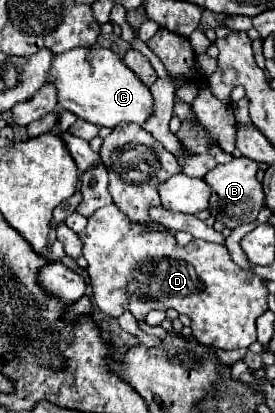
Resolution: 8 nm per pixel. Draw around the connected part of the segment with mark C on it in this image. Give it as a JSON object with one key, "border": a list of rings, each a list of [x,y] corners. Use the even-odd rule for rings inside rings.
{"border":[[[72,48],[68,52],[62,52],[52,62],[52,72],[48,76],[48,82],[54,82],[58,88],[58,104],[70,112],[74,112],[78,118],[96,124],[96,126],[108,126],[116,128],[120,122],[136,122],[144,126],[144,122],[150,120],[154,114],[154,98],[150,88],[124,64],[124,60],[108,50],[108,48]]]}

